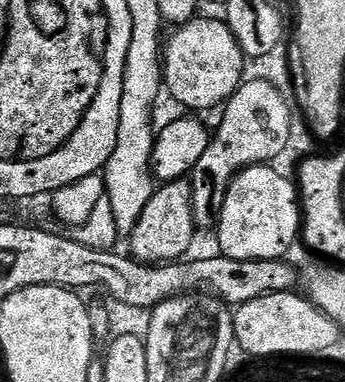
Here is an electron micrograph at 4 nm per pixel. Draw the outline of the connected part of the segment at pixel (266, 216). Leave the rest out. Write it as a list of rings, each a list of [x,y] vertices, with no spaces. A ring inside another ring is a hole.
[[[269,164],[244,169],[230,184],[216,230],[221,256],[233,260],[285,258],[300,237],[300,194],[295,182]]]

